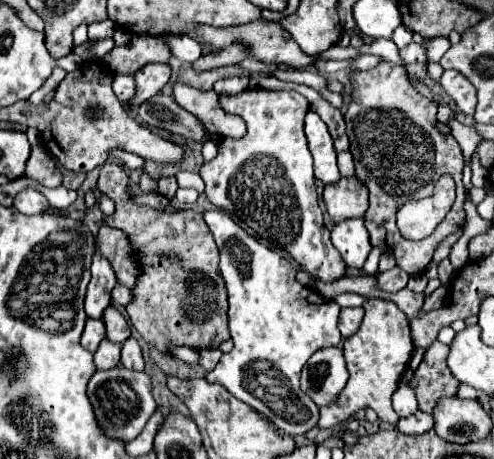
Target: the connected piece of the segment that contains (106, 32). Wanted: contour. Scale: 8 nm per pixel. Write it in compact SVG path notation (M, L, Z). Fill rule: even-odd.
M109 19L91 24L91 26L88 26L89 46L99 42L99 40L113 38L116 30L116 24Z

